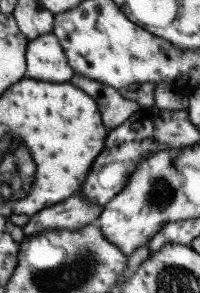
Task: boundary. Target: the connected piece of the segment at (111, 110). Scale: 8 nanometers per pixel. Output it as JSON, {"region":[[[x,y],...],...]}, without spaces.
{"region":[[[77,74],[69,82],[77,88],[81,88],[85,94],[89,94],[97,102],[99,116],[103,120],[105,130],[111,130],[111,128],[123,124],[128,116],[139,110],[139,106],[134,100],[123,98],[123,95],[117,92],[118,89],[109,88],[106,84],[79,78]]]}

